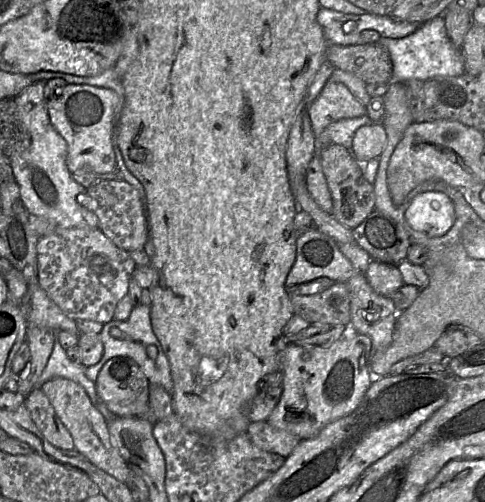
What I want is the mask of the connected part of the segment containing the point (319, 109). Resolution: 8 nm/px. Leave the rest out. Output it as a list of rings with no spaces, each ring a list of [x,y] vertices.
[[[330,78],[305,111],[309,115],[313,132],[318,136],[335,121],[365,116],[366,105],[346,85]]]

